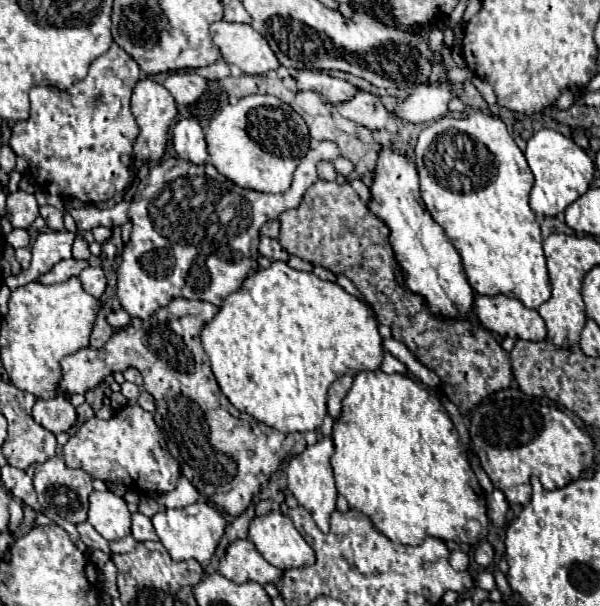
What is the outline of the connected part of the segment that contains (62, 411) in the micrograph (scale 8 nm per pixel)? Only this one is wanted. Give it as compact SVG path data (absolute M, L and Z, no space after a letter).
M62 396L50 400L36 400L32 408L32 418L52 434L60 434L76 422L76 410L70 400Z

